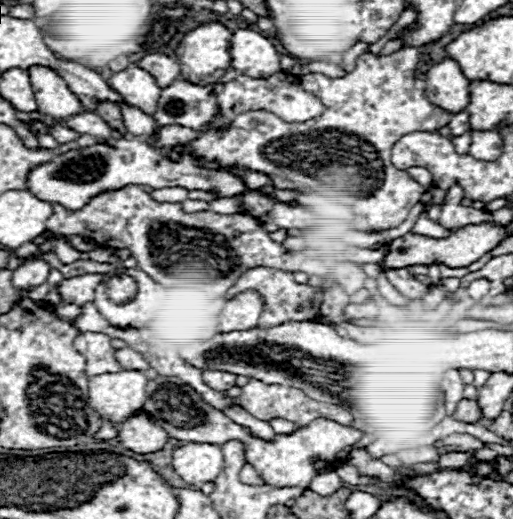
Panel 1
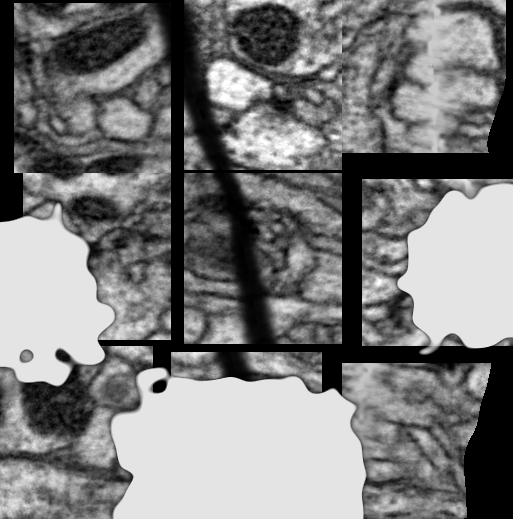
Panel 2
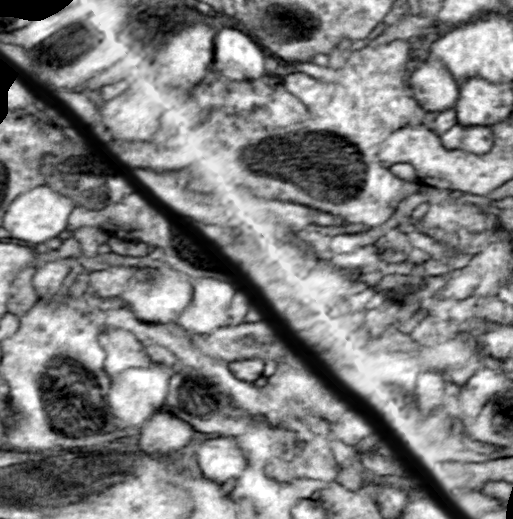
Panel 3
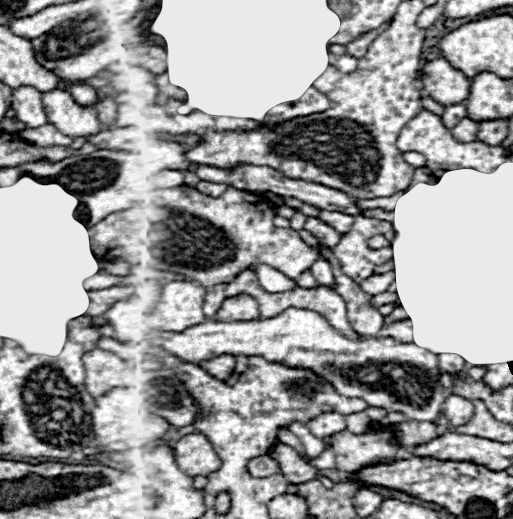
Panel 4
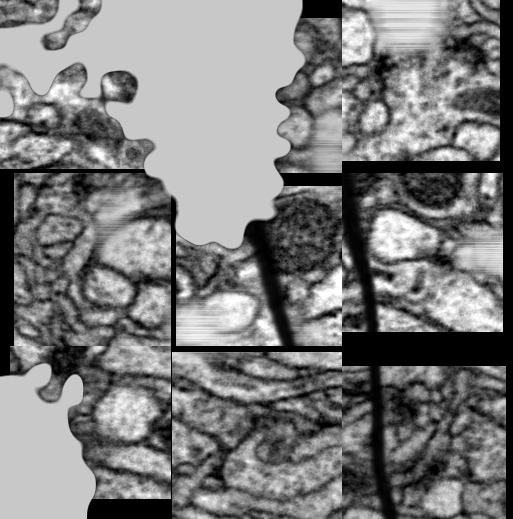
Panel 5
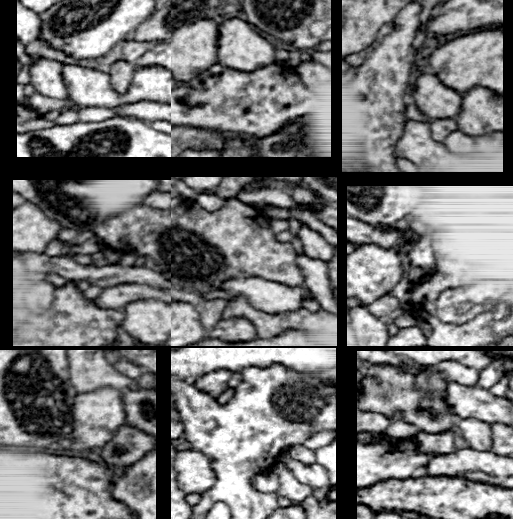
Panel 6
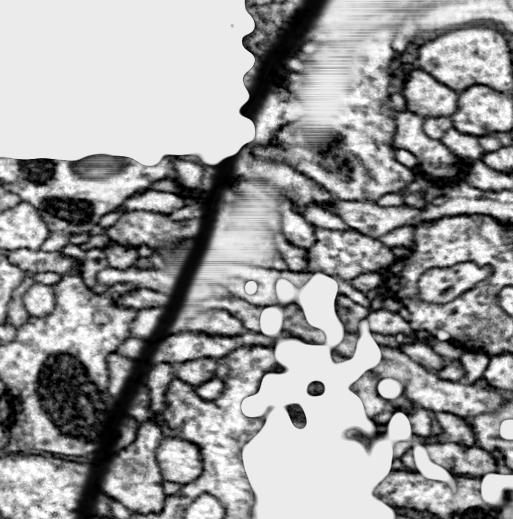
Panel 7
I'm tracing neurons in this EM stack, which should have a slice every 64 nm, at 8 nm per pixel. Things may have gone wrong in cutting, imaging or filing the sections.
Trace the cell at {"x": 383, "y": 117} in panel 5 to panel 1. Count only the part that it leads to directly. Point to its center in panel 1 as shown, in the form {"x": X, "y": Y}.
{"x": 29, "y": 277}

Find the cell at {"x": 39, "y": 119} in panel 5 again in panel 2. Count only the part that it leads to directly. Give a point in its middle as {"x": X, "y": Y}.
{"x": 377, "y": 472}

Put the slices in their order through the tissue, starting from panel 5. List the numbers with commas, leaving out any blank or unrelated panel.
5, 2, 7, 6, 4, 3, 1

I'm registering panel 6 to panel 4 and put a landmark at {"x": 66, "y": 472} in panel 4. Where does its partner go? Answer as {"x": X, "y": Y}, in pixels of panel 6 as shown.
{"x": 48, "y": 462}

